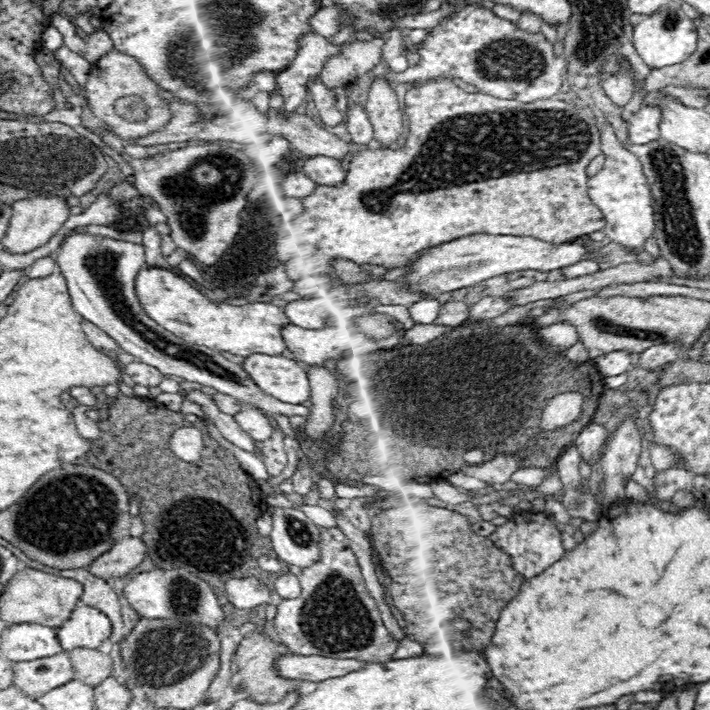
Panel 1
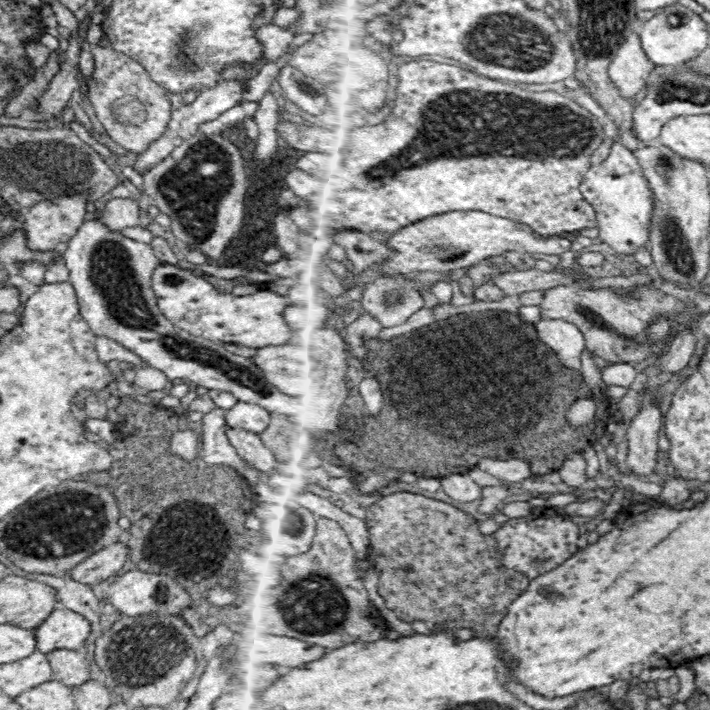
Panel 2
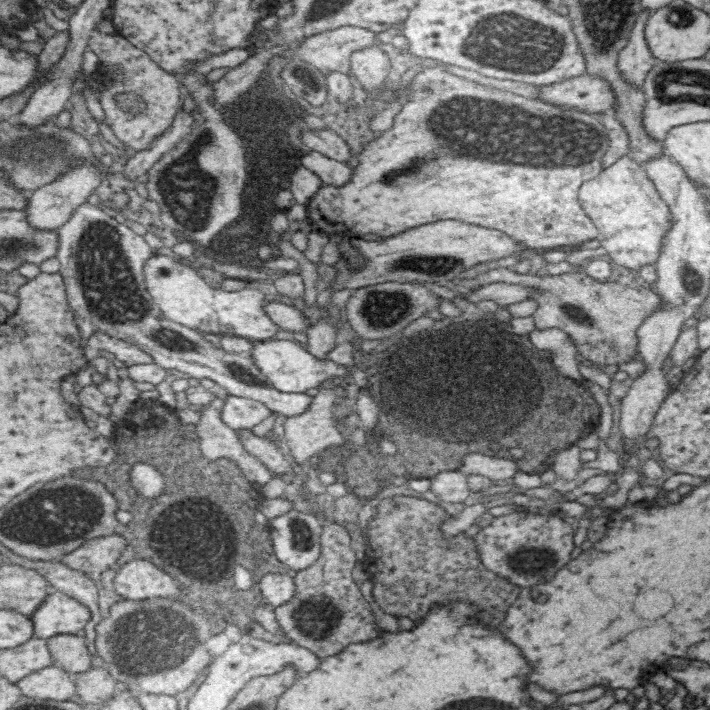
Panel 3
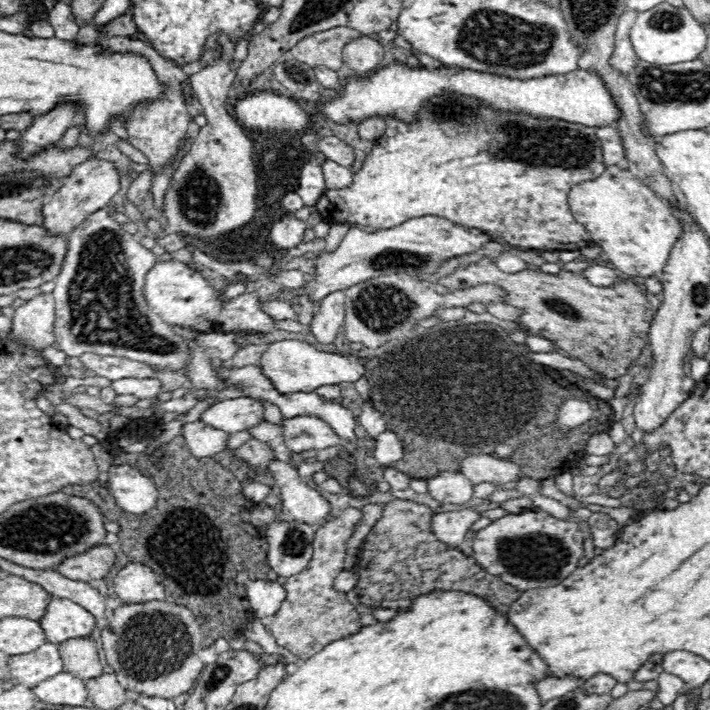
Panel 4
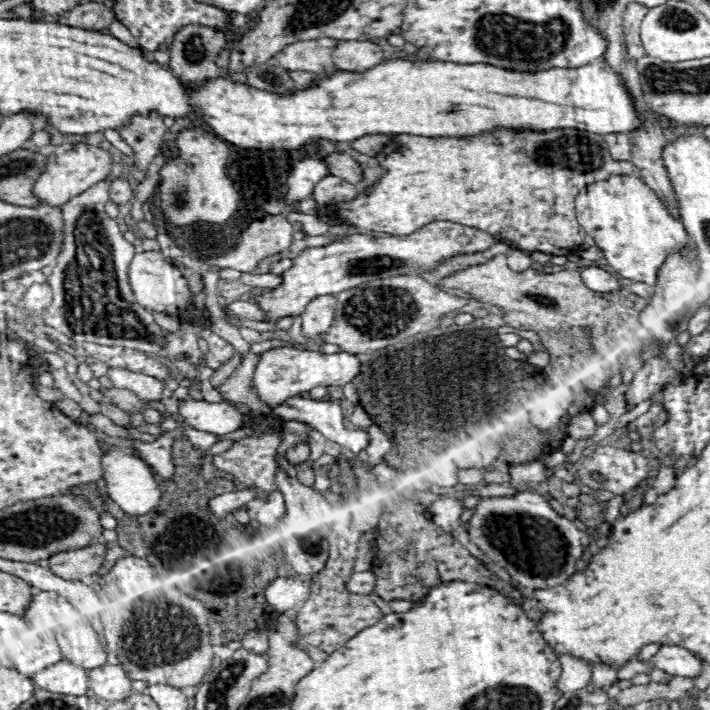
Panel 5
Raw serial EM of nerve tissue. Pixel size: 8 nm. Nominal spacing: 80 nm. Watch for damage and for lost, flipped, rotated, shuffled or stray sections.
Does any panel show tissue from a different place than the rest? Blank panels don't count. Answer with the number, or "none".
none

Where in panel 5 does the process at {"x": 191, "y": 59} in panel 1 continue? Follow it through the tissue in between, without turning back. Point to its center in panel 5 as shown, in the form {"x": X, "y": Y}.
{"x": 151, "y": 3}

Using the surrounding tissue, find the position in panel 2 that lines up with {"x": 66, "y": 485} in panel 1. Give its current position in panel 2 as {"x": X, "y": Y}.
{"x": 65, "y": 496}

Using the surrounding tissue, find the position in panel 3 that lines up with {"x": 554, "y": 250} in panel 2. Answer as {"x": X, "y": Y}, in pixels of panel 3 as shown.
{"x": 555, "y": 262}

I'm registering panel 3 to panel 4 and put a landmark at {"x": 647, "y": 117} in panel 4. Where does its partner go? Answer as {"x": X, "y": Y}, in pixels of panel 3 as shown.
{"x": 658, "y": 111}

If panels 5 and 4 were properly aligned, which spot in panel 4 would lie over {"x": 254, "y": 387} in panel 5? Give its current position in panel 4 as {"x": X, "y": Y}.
{"x": 265, "y": 383}

